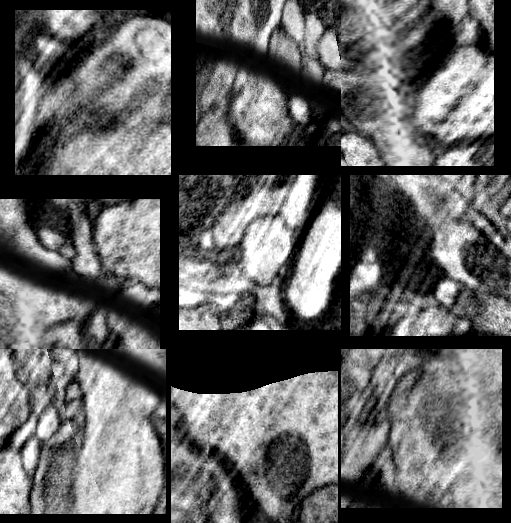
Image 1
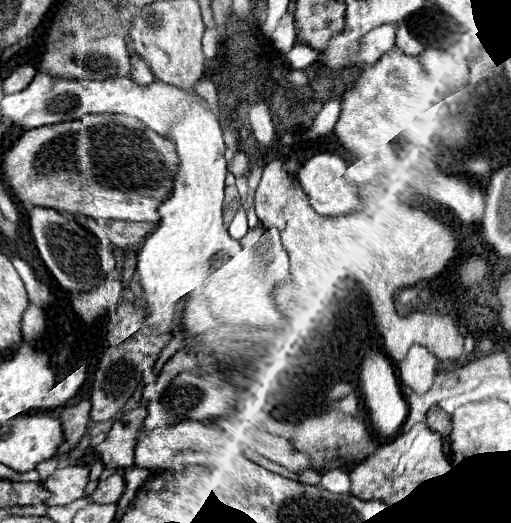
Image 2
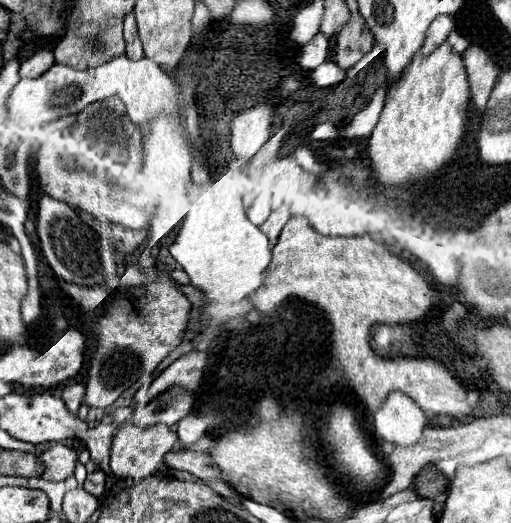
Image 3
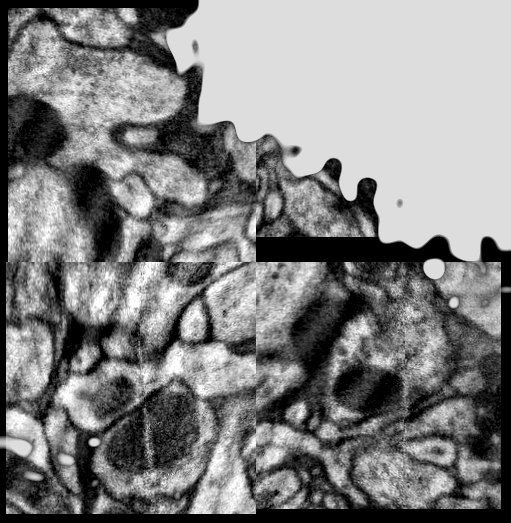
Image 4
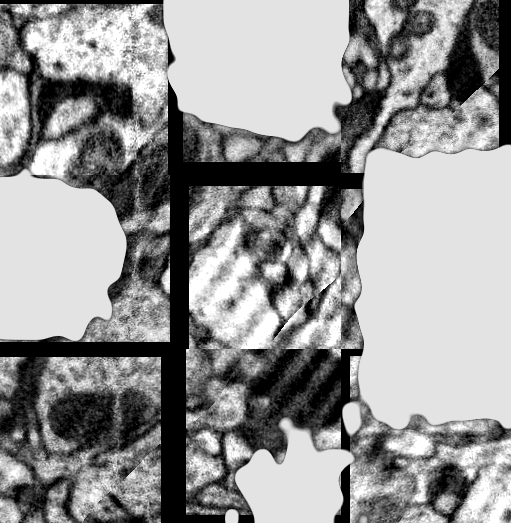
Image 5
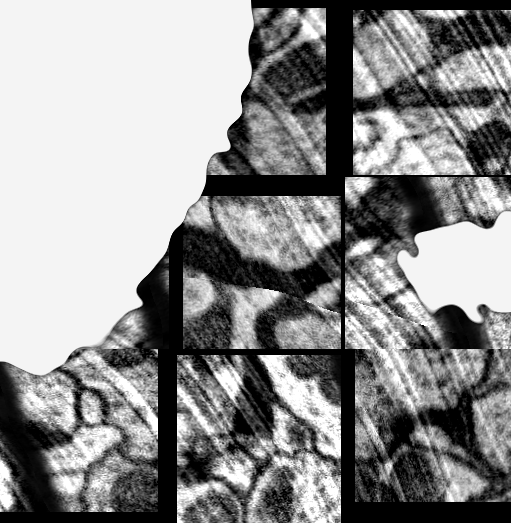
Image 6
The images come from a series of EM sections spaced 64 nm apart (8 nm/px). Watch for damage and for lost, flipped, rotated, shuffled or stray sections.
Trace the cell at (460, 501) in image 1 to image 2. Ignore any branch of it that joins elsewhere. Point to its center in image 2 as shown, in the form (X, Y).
(141, 73)

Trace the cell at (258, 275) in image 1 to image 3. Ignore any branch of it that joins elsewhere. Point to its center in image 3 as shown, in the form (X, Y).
(399, 420)

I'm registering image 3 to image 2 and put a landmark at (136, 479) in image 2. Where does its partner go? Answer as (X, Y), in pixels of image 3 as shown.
(110, 481)

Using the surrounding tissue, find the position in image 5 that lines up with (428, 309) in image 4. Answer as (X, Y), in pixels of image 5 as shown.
(158, 319)

